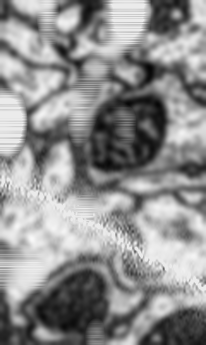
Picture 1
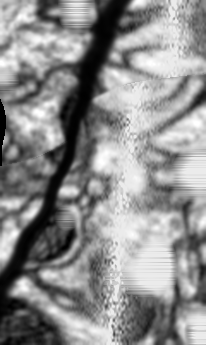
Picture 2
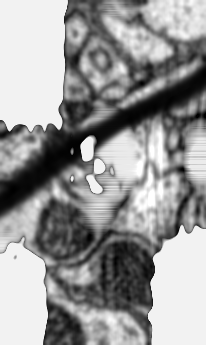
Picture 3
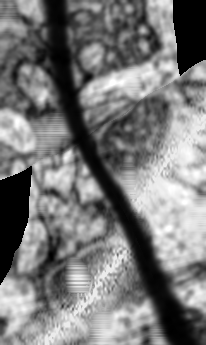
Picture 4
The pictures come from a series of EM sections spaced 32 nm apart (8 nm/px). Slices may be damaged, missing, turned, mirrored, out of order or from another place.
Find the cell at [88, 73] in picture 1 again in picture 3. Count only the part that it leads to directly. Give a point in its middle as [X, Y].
[112, 94]

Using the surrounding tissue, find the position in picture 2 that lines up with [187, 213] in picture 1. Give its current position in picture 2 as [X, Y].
[21, 221]

